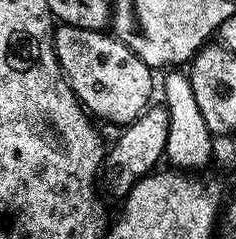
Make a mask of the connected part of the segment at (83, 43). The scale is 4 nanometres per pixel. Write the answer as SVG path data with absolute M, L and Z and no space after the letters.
M62 24L52 33L54 53L62 69L74 68L68 79L82 104L95 117L103 116L114 124L127 126L137 120L147 107L146 99L154 88L154 80L150 77L153 76L152 69L128 45L106 34L102 30Z

